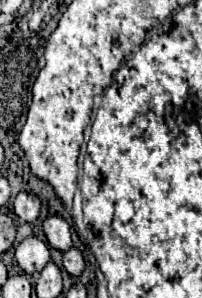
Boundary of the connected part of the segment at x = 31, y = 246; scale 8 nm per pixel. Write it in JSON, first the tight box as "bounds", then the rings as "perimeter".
{"bounds":[16,236,50,276],"perimeter":[[[36,236],[24,238],[16,246],[16,262],[26,274],[34,276],[44,268],[44,264],[50,262],[50,250],[48,250],[46,242],[42,242]]]}

